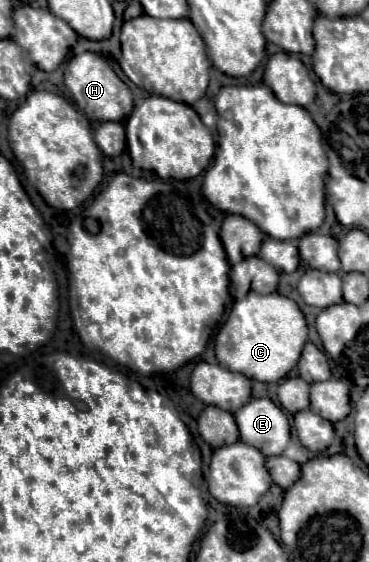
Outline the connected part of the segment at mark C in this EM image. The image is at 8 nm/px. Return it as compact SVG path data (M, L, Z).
M249 291L245 299L237 301L227 315L225 325L215 339L215 355L229 371L247 375L263 383L277 383L299 361L301 349L307 343L307 321L299 305L279 293L259 295Z

